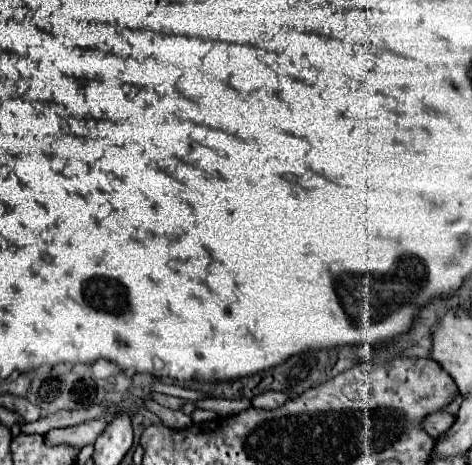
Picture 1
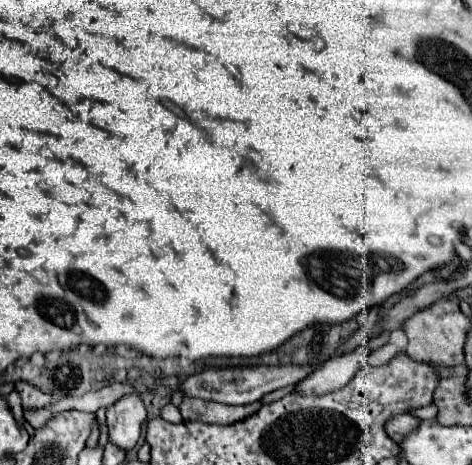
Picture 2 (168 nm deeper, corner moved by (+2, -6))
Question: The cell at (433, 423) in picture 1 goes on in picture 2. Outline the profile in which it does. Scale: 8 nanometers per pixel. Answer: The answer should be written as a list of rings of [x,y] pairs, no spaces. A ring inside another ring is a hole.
[[[403,413],[403,415],[395,415],[395,417],[387,419],[385,431],[387,431],[387,435],[389,435],[395,443],[401,443],[403,437],[417,427],[417,423],[419,423],[417,417],[409,415],[409,413]]]

